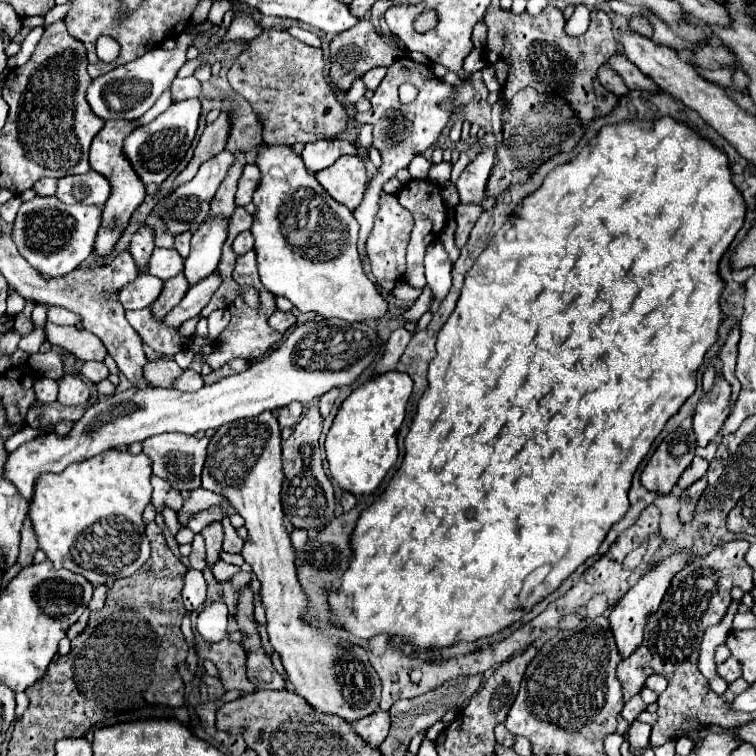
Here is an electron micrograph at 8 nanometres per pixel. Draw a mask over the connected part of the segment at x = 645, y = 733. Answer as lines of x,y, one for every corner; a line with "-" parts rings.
632,722
630,726
630,750
636,748
644,748
650,742
650,724
642,724
642,722

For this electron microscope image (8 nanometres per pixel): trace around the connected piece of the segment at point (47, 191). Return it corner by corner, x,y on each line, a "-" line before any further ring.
42,178
42,180
38,180
38,184
34,184
34,190
40,196
50,196
56,192
56,184
58,184
56,178

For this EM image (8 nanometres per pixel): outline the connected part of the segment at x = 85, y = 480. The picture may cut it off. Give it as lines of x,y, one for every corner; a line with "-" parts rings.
110,450
70,464
62,474
42,474
36,482
36,494
30,502
30,518
38,536
40,550
46,552
54,568
68,568
82,574
94,586
112,584
118,578
132,576
150,556
150,544
144,536
142,512
150,502
150,458
146,454
130,454
126,450

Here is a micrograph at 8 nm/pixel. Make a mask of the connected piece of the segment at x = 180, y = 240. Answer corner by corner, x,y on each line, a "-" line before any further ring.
182,232
182,234
178,234
176,240
174,240
174,248
178,250
178,254
180,254
182,258
186,258
186,256
190,254
190,236
192,236
192,232

